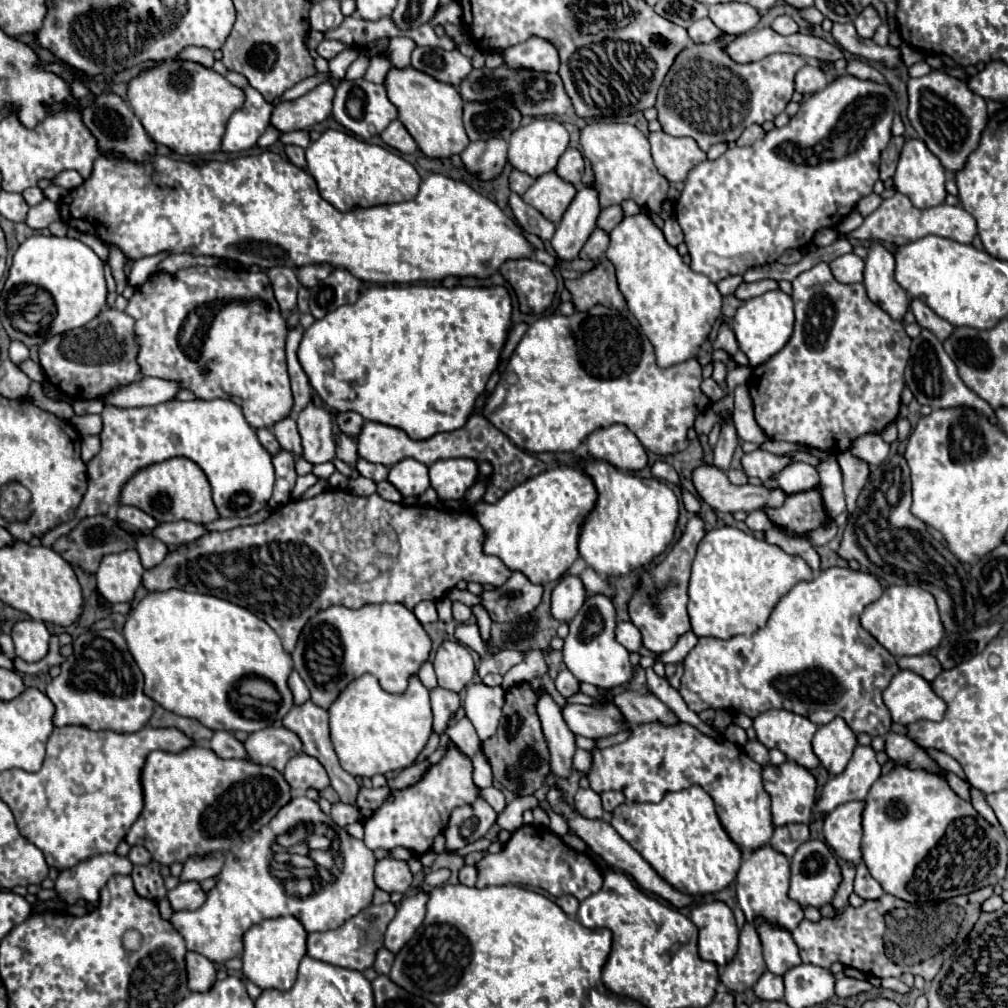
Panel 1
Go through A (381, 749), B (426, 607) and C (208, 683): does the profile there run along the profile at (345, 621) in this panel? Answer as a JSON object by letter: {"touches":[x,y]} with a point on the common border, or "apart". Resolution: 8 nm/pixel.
{"A":{"touches":[378,682]},"B":{"touches":[416,617]},"C":{"touches":[292,661]}}

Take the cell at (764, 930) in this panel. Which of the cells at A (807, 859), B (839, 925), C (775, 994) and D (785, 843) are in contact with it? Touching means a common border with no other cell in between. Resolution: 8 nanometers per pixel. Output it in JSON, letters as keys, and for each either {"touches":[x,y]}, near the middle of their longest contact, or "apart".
{"A":"apart","B":{"touches":[796,946]},"C":{"touches":[774,973]},"D":"apart"}

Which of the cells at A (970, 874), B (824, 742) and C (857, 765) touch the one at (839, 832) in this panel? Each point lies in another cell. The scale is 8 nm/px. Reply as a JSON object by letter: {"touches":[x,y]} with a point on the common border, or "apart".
{"A":{"touches":[862,831]},"B":"apart","C":{"touches":[842,803]}}

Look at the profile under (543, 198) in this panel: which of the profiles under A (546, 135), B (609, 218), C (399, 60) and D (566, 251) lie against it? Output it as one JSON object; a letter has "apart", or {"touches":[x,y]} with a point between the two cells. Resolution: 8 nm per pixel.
{"A":{"touches":[544,173]},"B":"apart","C":"apart","D":{"touches":[567,206]}}

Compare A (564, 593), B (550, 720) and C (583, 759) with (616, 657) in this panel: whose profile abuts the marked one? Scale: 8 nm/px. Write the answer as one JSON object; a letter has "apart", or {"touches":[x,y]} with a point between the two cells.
{"A":{"touches":[579,608]},"B":"apart","C":"apart"}

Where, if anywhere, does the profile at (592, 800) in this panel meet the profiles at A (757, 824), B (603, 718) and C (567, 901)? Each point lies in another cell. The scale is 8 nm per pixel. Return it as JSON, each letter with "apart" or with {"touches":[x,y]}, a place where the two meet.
{"A":{"touches":[594,790]},"B":"apart","C":"apart"}

